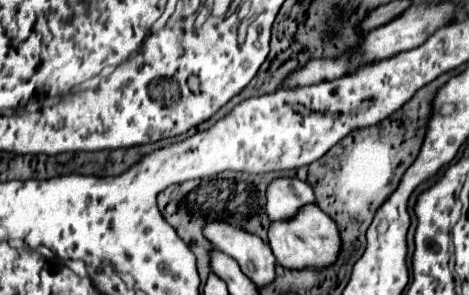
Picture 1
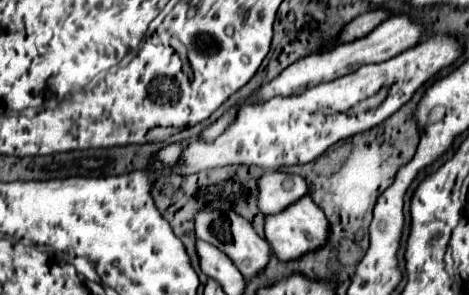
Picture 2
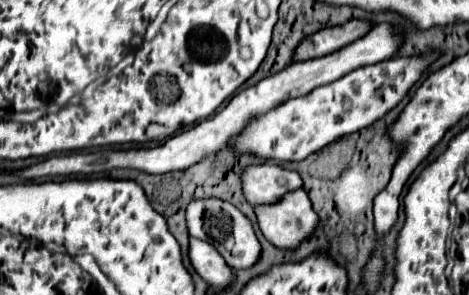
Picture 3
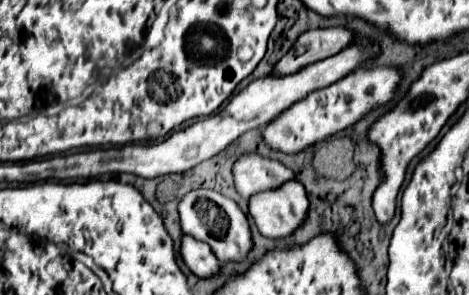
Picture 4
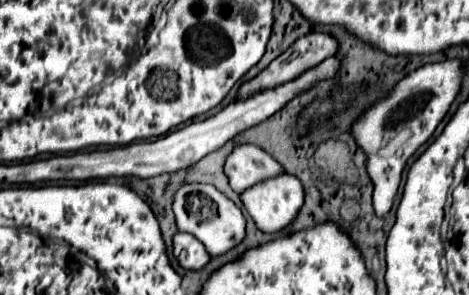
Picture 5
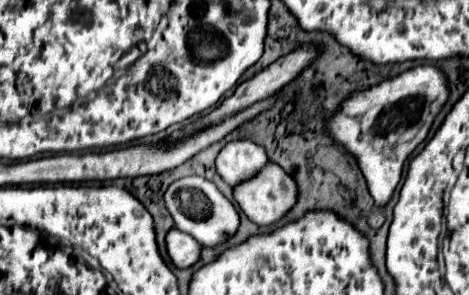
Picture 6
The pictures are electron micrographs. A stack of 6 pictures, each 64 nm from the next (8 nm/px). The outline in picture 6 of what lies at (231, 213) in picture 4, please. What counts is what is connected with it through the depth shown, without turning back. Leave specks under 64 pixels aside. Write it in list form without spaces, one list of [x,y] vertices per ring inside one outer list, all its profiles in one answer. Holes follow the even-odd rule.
[[[188,176],[188,178],[180,178],[174,184],[168,186],[166,194],[166,208],[170,210],[174,224],[180,232],[186,232],[190,236],[194,236],[202,246],[220,246],[228,240],[228,236],[234,236],[238,232],[240,226],[240,216],[238,210],[234,208],[234,204],[206,178],[200,176]]]

